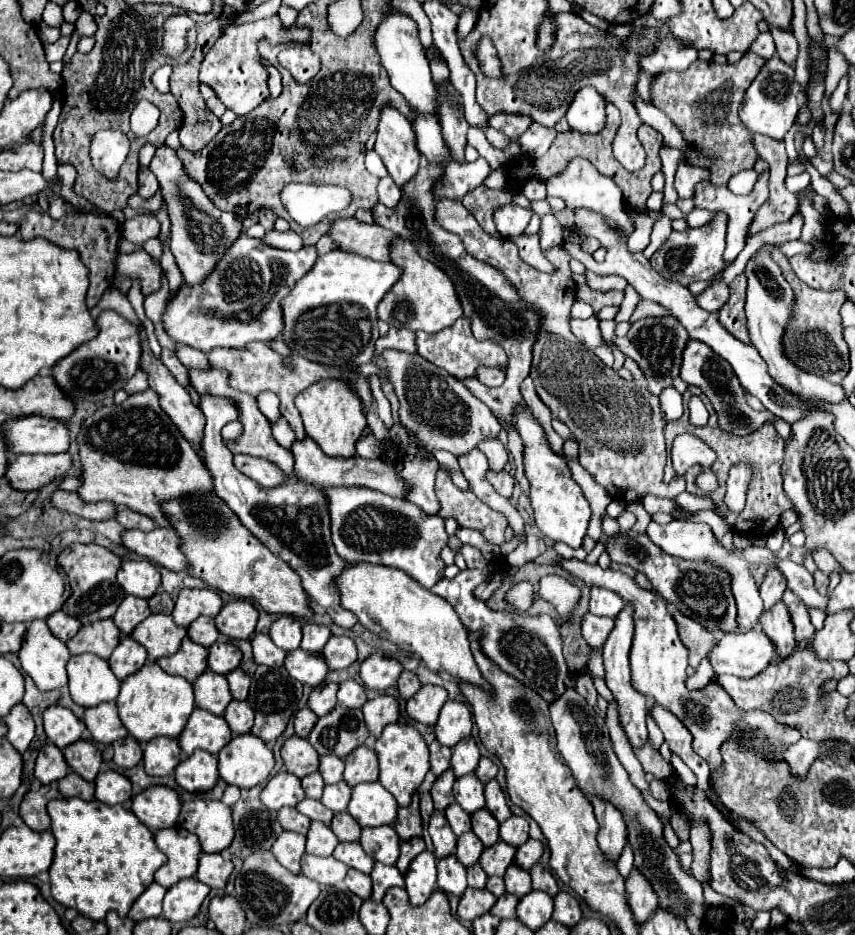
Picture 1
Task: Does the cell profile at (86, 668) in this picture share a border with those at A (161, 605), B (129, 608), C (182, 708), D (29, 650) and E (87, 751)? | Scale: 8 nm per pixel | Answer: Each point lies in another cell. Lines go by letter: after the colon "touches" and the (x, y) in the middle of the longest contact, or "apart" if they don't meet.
A: apart
B: apart
C: touches (118, 692)
D: touches (66, 670)
E: apart

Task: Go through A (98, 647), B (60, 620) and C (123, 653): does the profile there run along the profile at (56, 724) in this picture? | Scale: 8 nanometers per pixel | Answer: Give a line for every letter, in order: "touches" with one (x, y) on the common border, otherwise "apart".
A: apart
B: apart
C: apart

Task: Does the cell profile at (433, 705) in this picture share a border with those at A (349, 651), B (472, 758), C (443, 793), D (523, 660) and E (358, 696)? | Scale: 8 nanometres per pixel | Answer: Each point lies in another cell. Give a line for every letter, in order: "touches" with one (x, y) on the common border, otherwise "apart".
A: apart
B: apart
C: apart
D: apart
E: apart

